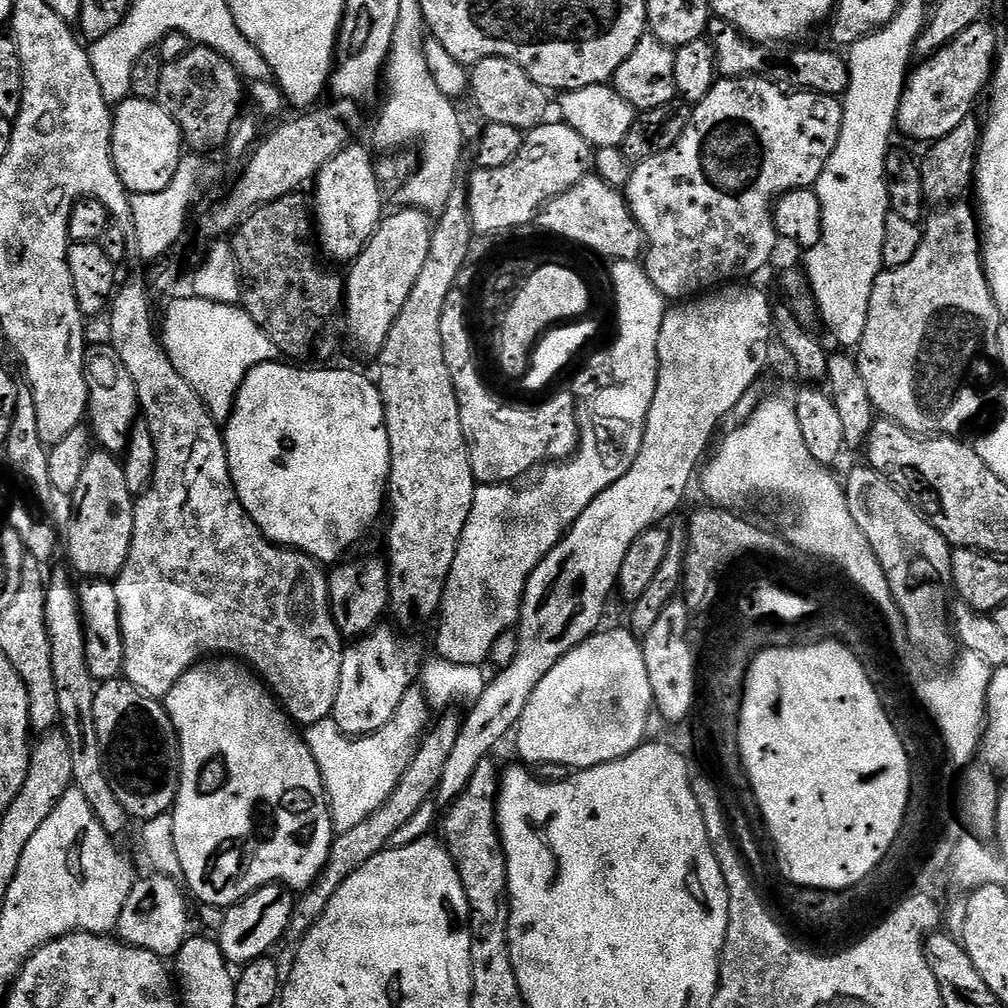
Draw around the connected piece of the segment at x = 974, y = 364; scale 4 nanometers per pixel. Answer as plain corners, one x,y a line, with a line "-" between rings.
953,202
935,209
932,217
929,215
923,221
922,231
924,237
918,246
918,254
906,262
906,266
898,266
882,270
874,282
874,290
870,294
870,314
866,318
866,334
862,334
862,342
855,349
854,355
858,362
858,370
862,370
862,378
875,406
877,413
883,419
892,420
907,432
915,432
925,438
929,436
952,436
960,431
979,414
987,402
1000,388
1000,355
998,354
998,330
1002,327
1000,311
992,297
988,279
984,273
984,257
982,255
982,224
978,219
978,212
968,202

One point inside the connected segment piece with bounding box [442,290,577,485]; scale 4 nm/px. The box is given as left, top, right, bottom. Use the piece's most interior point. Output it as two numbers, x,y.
504,445

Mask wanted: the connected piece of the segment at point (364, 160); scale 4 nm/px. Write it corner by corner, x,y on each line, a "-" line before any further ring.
352,142
347,148
334,154
334,158
330,158
330,162
326,162
326,166
322,166
322,170
316,175
314,228
318,233
319,247
329,261
355,260
380,228
386,209
384,209
384,196
380,193
382,185
376,177
376,166
377,161
372,160
371,154
362,145

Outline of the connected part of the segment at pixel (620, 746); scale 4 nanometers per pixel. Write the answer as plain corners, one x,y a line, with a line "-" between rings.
612,628
609,632
600,630
589,636
571,648
552,667
550,674
534,686
534,694
530,694
530,702
526,702
526,710
522,710
522,718
514,732
516,748
525,765
558,762
573,770
583,770
620,760
645,743
648,717
654,712
652,687
646,674
641,641
624,628

